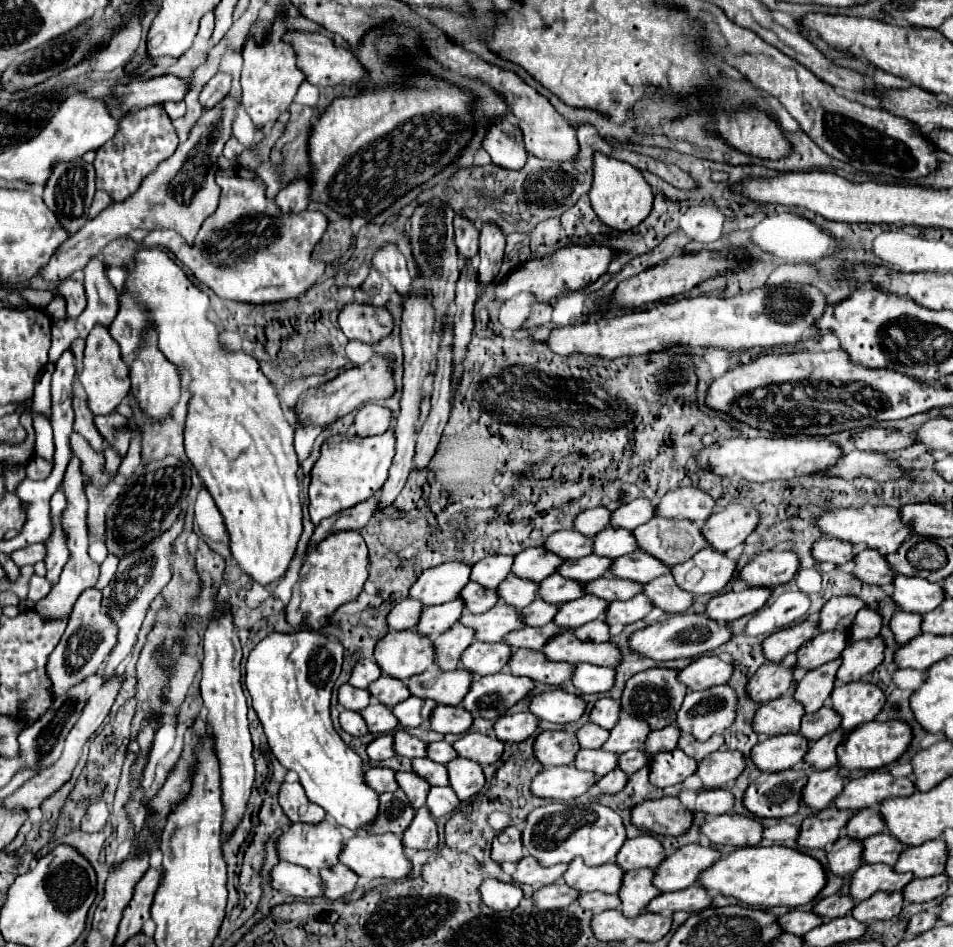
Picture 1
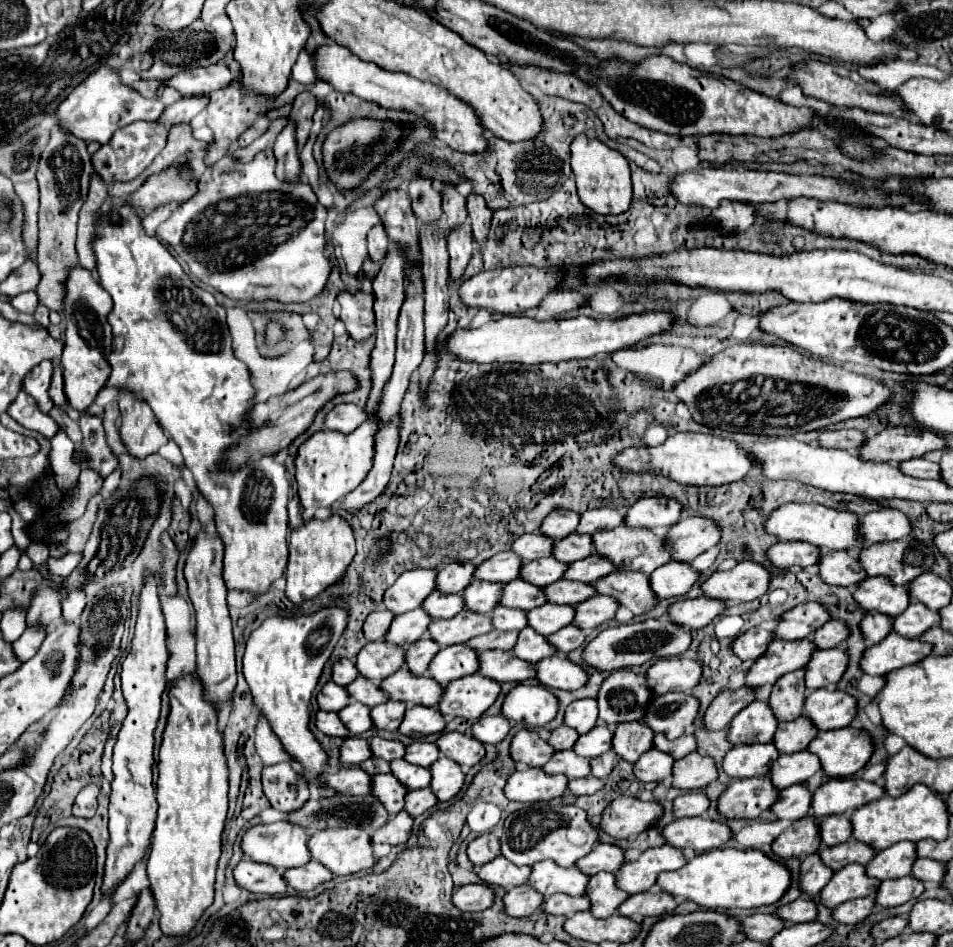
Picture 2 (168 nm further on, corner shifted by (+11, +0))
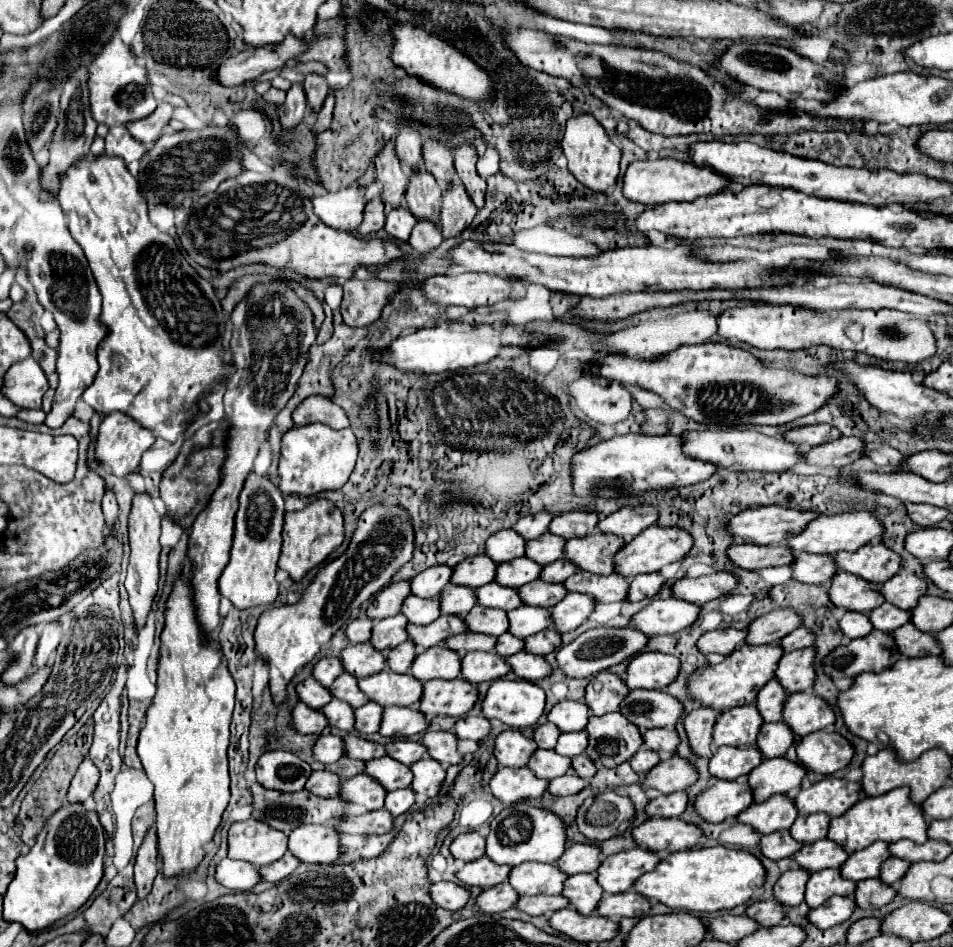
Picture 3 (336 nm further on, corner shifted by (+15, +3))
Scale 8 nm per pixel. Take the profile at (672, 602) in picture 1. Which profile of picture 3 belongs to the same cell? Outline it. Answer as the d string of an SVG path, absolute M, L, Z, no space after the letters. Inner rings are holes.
M578 572L576 576L570 576L564 586L570 592L582 592L592 596L596 602L624 602L628 598L630 582L620 574L600 576L590 572Z

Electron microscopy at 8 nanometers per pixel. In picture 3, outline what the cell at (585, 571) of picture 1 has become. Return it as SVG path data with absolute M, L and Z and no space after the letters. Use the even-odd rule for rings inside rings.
M522 556L520 560L508 560L508 564L498 564L496 582L510 588L520 588L532 580L538 580L540 572L542 572L540 564Z

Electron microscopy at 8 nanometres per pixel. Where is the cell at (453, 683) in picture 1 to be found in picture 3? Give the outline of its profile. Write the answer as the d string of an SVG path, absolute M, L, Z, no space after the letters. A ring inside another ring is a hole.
M388 668L382 672L360 678L360 690L380 706L412 706L422 698L424 686L412 674L396 674Z

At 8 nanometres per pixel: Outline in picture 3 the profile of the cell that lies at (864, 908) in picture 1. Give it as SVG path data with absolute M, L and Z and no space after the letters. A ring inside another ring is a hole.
M832 896L832 900L826 900L822 906L810 910L808 920L812 924L816 924L820 930L826 930L826 928L832 928L836 924L846 922L854 910L856 910L854 898Z

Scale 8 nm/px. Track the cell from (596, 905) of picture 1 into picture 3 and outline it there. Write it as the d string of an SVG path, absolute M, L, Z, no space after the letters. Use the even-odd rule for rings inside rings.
M540 894L540 896L522 896L516 904L518 910L530 914L530 916L542 916L542 914L552 914L556 910L568 908L568 898L564 896L548 896L548 894Z

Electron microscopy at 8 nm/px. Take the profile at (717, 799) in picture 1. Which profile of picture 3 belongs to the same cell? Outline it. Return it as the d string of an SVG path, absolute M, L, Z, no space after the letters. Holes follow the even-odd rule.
M684 790L672 792L672 794L660 794L652 798L646 806L646 812L650 818L676 818L688 808L688 794Z

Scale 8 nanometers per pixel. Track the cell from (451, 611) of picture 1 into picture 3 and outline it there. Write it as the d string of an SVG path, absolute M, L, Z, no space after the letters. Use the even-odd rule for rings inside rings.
M404 614L390 616L388 620L376 622L372 628L372 638L370 638L372 646L380 652L396 648L398 644L402 644L408 638L406 626L408 626L408 618Z

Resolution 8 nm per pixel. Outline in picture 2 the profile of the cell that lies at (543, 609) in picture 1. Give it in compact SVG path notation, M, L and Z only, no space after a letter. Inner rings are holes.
M498 605L492 611L492 625L500 631L522 631L526 627L526 613Z

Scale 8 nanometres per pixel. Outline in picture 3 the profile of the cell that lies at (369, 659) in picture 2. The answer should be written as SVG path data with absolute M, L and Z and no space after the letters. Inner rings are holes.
M370 642L350 644L342 650L340 656L342 656L342 664L344 664L346 672L356 678L366 678L366 676L372 676L386 668L384 654L378 652L376 648L372 648Z

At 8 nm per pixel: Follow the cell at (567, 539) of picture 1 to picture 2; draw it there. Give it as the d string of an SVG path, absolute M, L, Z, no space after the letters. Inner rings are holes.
M524 533L512 543L512 551L522 557L522 561L534 561L540 557L550 557L552 555L552 545L554 541L548 539L542 533Z

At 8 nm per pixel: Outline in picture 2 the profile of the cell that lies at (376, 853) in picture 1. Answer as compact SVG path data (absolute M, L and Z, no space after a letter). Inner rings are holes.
M358 827L316 831L308 839L308 851L334 875L352 875L374 865L370 837Z

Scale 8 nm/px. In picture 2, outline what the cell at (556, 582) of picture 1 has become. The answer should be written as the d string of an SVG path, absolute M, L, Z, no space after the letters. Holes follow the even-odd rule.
M514 579L512 583L506 583L500 591L500 605L530 611L534 607L540 607L546 603L546 597L540 587L526 583L522 579Z

